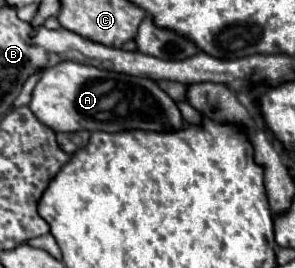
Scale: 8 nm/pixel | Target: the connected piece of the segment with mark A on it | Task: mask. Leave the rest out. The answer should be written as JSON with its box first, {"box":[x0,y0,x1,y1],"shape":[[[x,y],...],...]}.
{"box":[32,61,182,131],"shape":[[[62,61],[44,71],[42,79],[32,91],[32,113],[54,131],[172,131],[182,129],[182,119],[176,103],[152,81],[144,77],[132,77],[112,71],[102,71],[92,65],[80,65],[76,61]]]}

